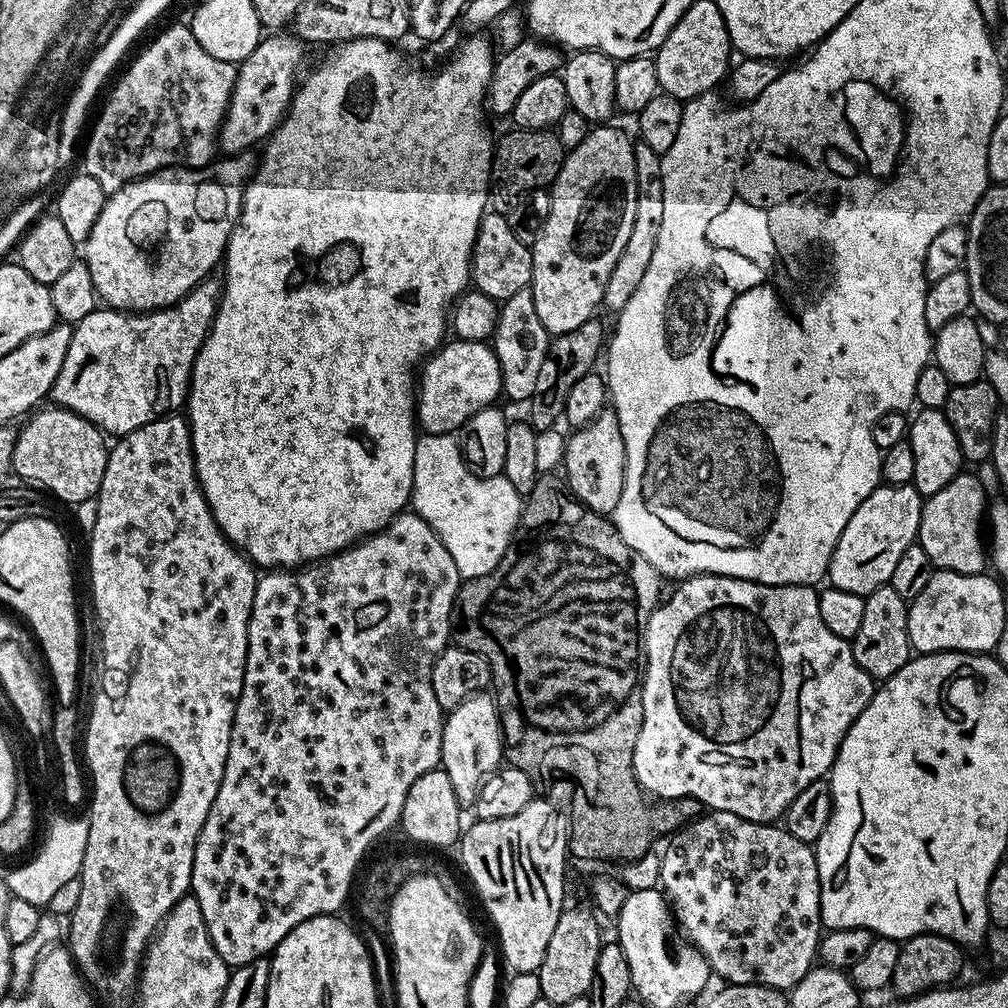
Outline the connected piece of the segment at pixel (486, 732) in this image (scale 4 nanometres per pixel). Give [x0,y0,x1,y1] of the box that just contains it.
[440,694,506,806]

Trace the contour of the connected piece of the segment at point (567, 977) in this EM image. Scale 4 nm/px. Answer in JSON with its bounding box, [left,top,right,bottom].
[538,906,602,1006]

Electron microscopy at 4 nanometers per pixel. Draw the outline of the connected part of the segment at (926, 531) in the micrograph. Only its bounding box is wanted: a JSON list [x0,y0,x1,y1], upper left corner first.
[918,471,986,574]

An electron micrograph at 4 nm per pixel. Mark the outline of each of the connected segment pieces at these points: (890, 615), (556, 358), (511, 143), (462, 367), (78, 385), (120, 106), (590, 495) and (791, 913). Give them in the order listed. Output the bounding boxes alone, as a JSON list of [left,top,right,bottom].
[[850,586,914,682],[530,318,606,434],[490,128,566,214],[416,339,504,436],[50,278,221,438],[83,23,237,194],[563,410,626,514],[658,811,822,990]]

